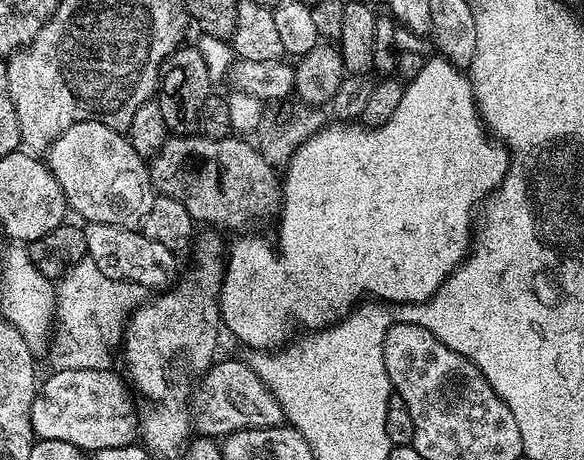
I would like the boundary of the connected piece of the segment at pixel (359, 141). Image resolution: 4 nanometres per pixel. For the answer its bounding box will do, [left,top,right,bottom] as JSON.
[219,57,508,349]

